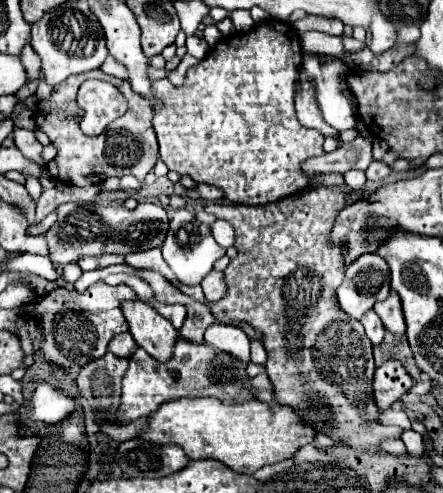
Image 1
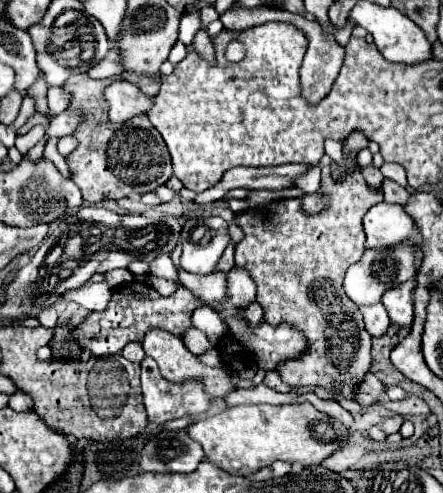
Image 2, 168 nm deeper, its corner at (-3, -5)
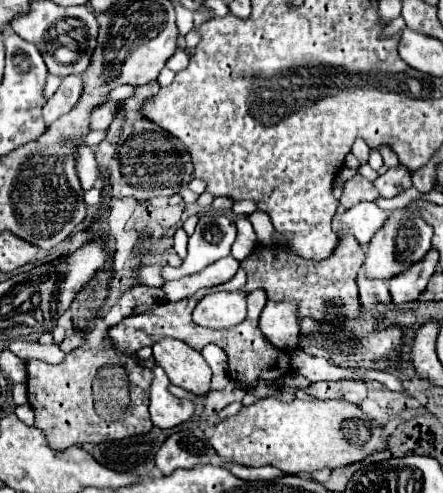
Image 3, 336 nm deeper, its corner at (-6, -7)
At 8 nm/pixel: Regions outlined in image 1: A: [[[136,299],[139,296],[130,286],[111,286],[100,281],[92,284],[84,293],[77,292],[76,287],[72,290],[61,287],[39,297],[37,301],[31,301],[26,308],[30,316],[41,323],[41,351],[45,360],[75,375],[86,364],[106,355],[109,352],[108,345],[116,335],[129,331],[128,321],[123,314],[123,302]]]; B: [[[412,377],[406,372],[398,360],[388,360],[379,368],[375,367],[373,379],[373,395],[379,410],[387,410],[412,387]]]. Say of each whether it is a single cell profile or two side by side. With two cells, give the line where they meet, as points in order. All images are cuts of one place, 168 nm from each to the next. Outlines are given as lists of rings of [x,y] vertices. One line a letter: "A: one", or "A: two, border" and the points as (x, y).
A: one
B: one

